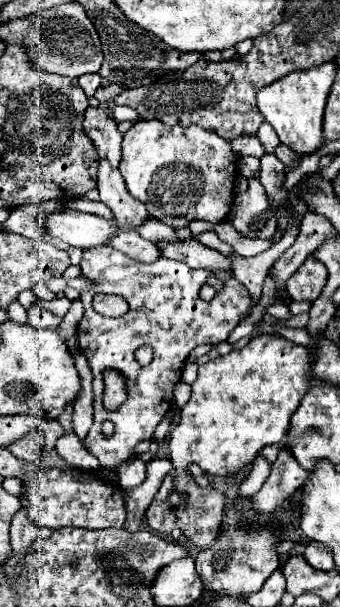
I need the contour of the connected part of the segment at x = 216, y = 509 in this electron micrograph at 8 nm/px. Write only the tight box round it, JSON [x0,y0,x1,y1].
[146,469,226,549]

